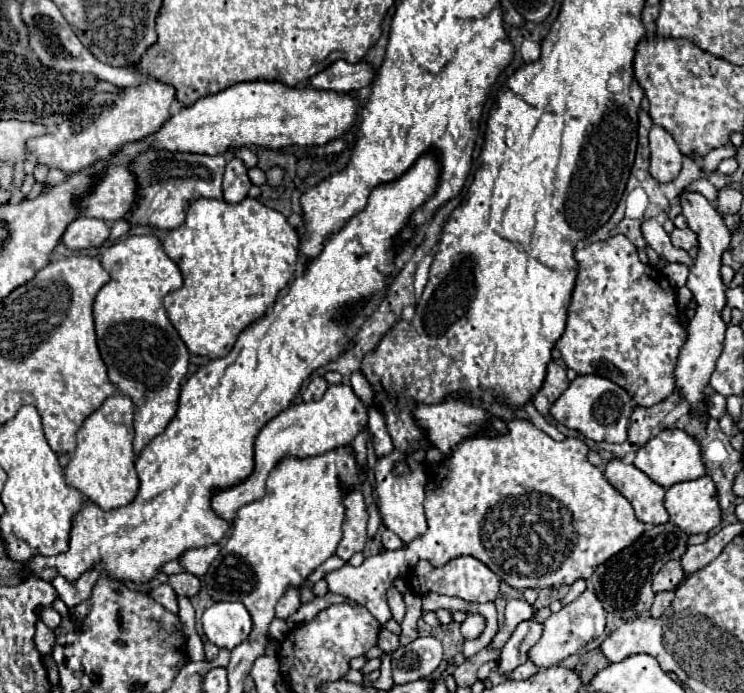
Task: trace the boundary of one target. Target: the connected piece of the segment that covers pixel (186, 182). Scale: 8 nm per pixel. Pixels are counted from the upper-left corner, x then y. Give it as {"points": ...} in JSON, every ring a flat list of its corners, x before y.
{"points":[[146,152,138,156,130,170,140,184,138,208,128,214,130,224,148,224,164,230,180,226,186,218,188,206,196,198,222,198,222,174,226,158,206,154,182,154,182,152]]}

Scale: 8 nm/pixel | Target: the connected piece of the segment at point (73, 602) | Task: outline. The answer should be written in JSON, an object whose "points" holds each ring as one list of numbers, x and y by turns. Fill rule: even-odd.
{"points":[[98,568,92,570,92,572,86,572,80,576,80,580,76,580,76,584,68,584,62,576,58,576,56,580,52,580,52,586,58,590,62,602,72,608,72,606,78,606,80,602,88,600,90,594,92,594,92,586,96,584,96,580,100,578,100,572]]}

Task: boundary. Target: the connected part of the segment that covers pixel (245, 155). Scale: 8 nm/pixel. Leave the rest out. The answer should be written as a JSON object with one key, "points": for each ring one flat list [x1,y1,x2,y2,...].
{"points":[[240,148,240,150,236,150,234,154,236,154,238,158,242,158,242,160,244,160,244,164,246,164,248,168,258,166,258,154,256,154,254,150,250,150,250,148]]}

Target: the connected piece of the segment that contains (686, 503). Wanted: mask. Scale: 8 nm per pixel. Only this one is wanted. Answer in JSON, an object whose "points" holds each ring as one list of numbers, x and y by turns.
{"points":[[708,474,668,488,664,506,670,514,670,522,688,534,710,532,722,522,716,484]]}

